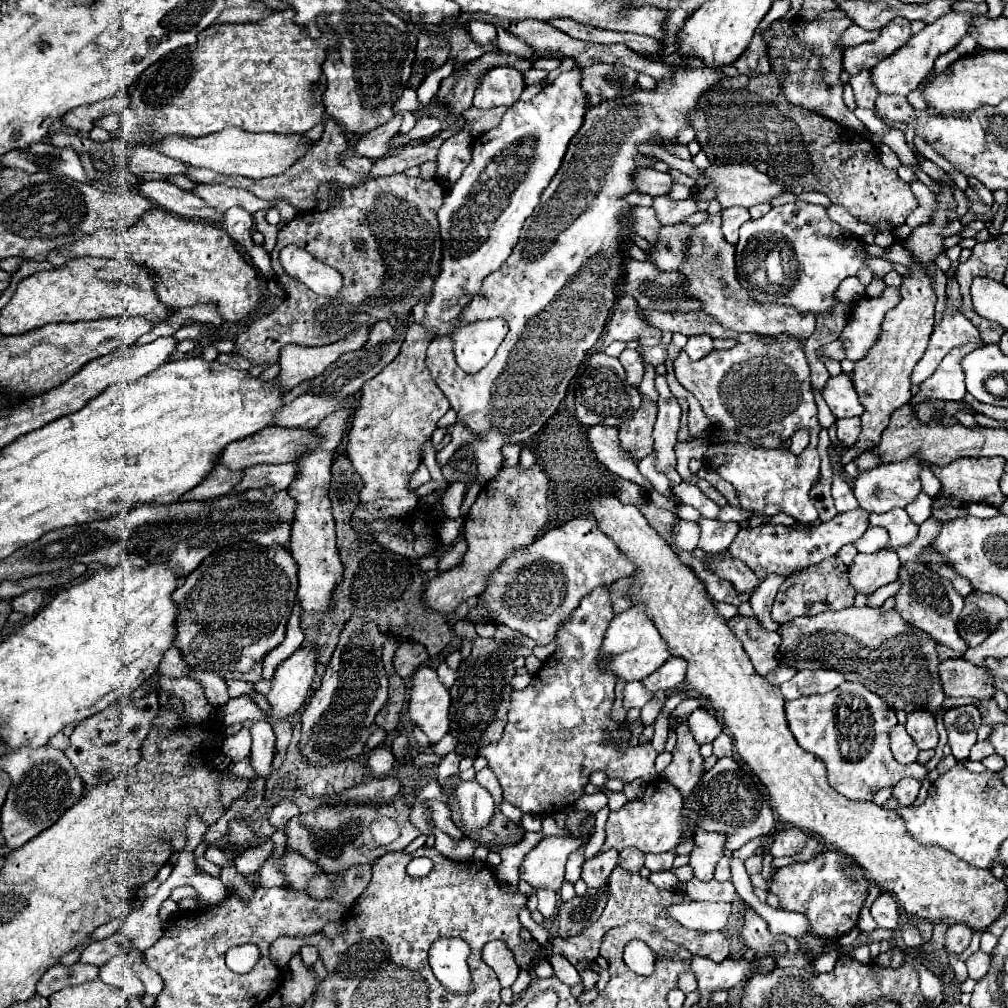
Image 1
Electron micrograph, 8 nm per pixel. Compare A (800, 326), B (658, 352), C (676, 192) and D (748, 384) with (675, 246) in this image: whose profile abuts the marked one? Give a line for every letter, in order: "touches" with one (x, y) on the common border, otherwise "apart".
A: touches (684, 249)
B: apart
C: apart
D: apart

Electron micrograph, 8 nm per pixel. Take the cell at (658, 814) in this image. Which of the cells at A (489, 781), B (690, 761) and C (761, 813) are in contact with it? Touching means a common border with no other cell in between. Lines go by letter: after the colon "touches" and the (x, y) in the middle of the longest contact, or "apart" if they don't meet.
A: apart
B: touches (673, 785)
C: touches (682, 830)

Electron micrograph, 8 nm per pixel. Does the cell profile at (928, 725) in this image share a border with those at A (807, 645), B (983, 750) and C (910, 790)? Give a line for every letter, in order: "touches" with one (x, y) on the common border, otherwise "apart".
A: touches (924, 711)
B: apart
C: apart

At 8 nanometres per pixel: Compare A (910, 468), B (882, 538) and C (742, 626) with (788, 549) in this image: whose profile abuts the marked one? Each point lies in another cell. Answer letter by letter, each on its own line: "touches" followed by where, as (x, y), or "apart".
A: touches (863, 509)
B: touches (861, 535)
C: apart

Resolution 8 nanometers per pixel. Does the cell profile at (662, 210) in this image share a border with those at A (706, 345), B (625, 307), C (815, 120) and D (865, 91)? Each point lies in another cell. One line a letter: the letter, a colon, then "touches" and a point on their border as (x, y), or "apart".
A: apart
B: apart
C: apart
D: apart

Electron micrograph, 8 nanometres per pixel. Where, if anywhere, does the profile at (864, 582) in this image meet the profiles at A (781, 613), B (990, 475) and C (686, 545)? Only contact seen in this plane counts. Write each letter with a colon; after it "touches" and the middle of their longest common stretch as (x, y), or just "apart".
A: touches (849, 583)
B: apart
C: apart

